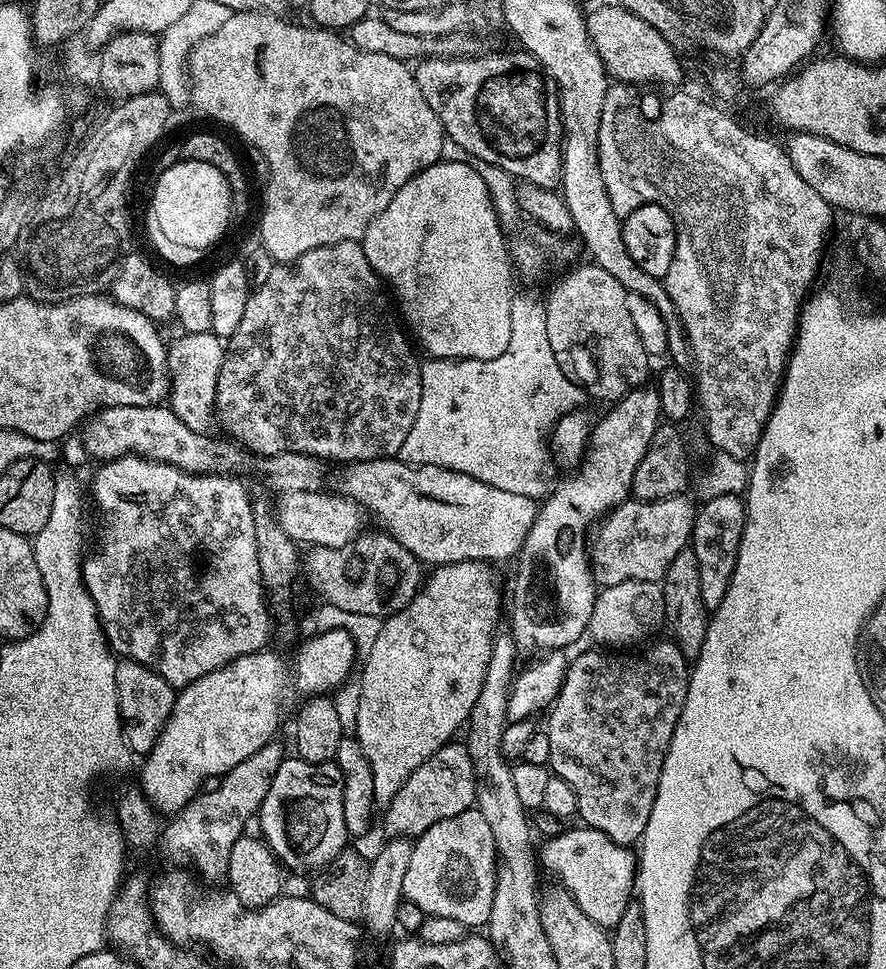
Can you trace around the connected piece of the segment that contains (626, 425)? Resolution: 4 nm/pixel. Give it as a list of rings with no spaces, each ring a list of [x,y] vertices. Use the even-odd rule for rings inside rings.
[[[652,386],[632,389],[609,408],[612,409],[593,427],[582,463],[571,474],[565,475],[568,477],[557,488],[555,485],[543,497],[534,522],[524,539],[524,545],[520,547],[518,559],[515,561],[516,581],[512,584],[510,633],[521,653],[532,652],[535,648],[564,650],[567,649],[567,644],[574,643],[580,635],[583,637],[587,633],[590,610],[594,610],[598,591],[598,585],[592,578],[592,570],[588,563],[588,524],[595,525],[601,517],[629,499],[634,482],[634,470],[638,470],[638,462],[642,462],[642,454],[646,454],[650,438],[654,438],[654,430],[662,422],[658,394]]]

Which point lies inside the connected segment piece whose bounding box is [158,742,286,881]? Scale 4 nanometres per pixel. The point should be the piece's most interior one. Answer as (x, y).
(203, 832)

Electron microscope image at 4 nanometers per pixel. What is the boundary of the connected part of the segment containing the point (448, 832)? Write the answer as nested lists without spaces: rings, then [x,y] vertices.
[[[477,810],[454,814],[454,818],[446,818],[415,837],[410,854],[410,867],[406,869],[404,899],[420,906],[428,916],[454,918],[454,922],[462,922],[465,929],[479,929],[476,928],[479,924],[480,927],[487,925],[490,910],[494,906],[496,857],[494,836],[482,814]]]

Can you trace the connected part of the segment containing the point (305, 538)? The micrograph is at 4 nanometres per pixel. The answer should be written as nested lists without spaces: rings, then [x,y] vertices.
[[[290,490],[275,497],[274,515],[276,521],[290,534],[290,538],[304,546],[337,548],[351,544],[354,537],[365,531],[366,512],[356,501],[343,494],[328,493],[328,490],[311,492],[310,490]]]

